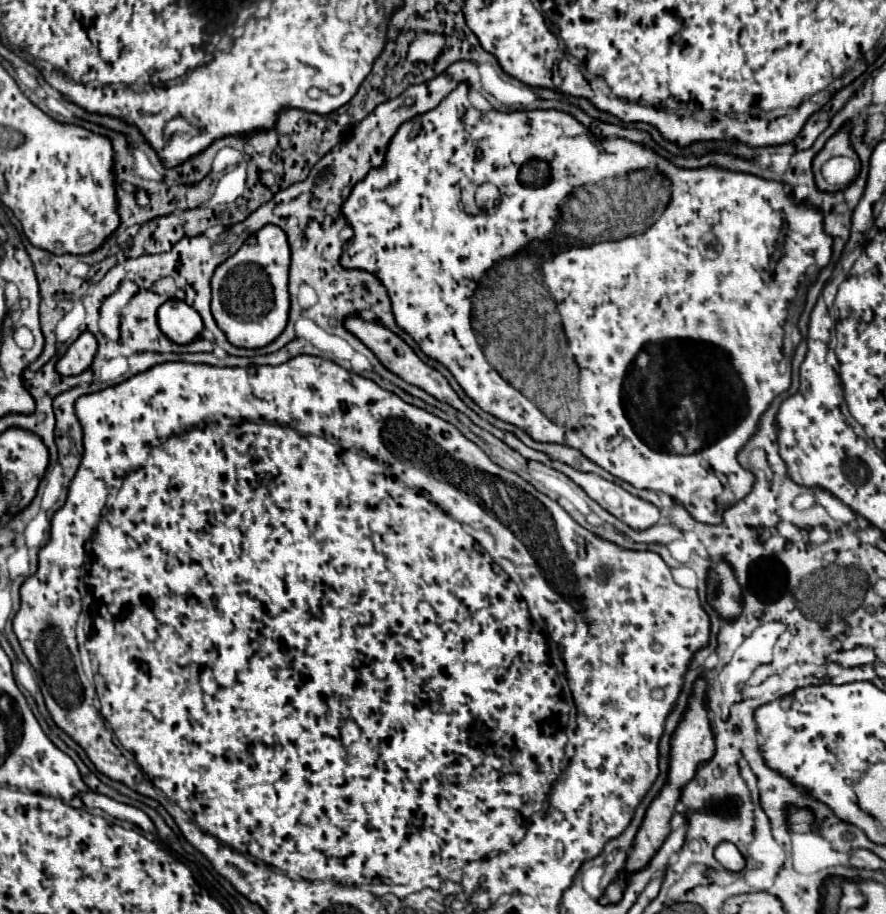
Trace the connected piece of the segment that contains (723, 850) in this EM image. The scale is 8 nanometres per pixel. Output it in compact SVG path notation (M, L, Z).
M720 843L714 851L714 857L718 859L718 863L728 869L728 871L742 871L746 867L746 859L744 855L738 851L738 847L734 843Z

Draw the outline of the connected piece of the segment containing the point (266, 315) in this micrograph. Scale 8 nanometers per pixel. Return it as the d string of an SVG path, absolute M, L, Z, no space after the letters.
M266 225L250 235L232 257L216 267L212 275L212 315L232 345L258 349L272 343L284 331L290 309L288 267L288 239L274 225Z

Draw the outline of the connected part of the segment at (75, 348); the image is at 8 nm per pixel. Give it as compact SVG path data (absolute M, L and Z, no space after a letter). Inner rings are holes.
M86 331L58 359L56 371L60 375L80 375L92 365L94 355L96 355L96 339L92 333Z

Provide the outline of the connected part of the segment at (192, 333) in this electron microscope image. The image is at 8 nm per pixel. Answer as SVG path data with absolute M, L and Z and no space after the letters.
M170 299L158 309L158 325L162 333L178 345L192 343L204 329L198 311L178 299Z

